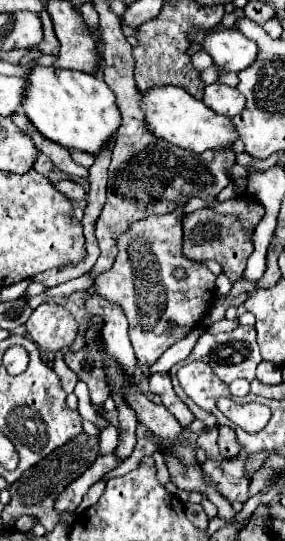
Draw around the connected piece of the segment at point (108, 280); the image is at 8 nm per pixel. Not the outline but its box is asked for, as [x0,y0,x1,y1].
[94,199,214,365]

